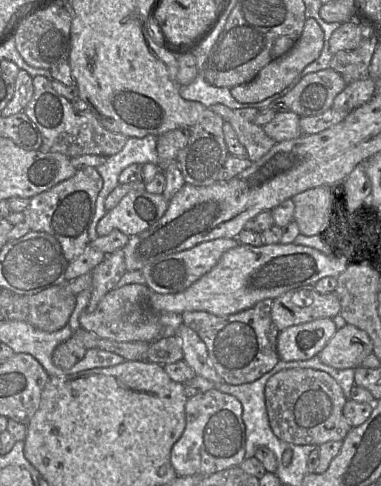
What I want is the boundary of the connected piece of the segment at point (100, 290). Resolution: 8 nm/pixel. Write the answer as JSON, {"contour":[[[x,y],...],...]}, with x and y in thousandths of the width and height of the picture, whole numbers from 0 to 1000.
{"contour":[[[320,512],[291,523],[276,523],[270,537],[239,560],[239,611],[226,638],[236,642],[247,640],[265,615],[286,599],[304,593],[310,580],[331,560],[333,553]]]}

